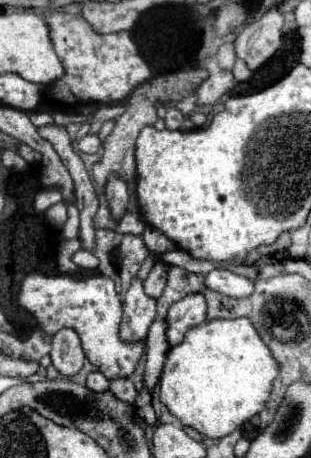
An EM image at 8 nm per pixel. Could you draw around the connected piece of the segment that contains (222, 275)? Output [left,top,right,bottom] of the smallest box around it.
[204,268,254,298]

